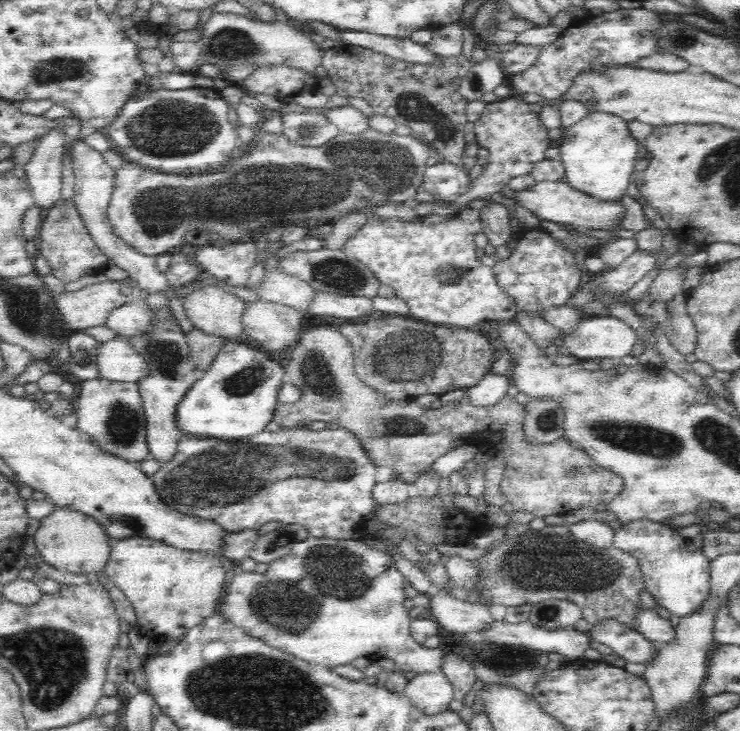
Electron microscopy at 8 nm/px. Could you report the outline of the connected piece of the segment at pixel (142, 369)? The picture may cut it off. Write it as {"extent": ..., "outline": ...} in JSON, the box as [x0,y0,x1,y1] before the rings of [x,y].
{"extent":[96,338,148,383],"outline":[[[126,338],[100,343],[96,361],[99,379],[109,382],[138,383],[148,373],[145,358],[129,346]]]}

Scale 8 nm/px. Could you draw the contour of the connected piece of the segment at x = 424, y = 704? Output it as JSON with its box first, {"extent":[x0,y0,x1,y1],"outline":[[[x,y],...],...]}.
{"extent":[404,669,453,714],"outline":[[[441,669],[420,672],[408,680],[404,695],[410,703],[426,714],[440,714],[449,709],[453,690]]]}

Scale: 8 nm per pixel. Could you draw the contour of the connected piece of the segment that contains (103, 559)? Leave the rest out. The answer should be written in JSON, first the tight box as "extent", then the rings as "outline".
{"extent":[33,506,115,576],"outline":[[[54,506],[53,511],[38,521],[40,525],[33,534],[35,548],[47,563],[59,571],[77,575],[93,576],[105,570],[115,541],[93,516]]]}

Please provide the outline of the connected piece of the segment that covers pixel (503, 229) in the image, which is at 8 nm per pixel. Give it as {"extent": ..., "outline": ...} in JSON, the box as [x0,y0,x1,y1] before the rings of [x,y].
{"extent":[481,202,514,250],"outline":[[[489,202],[487,207],[481,210],[483,233],[487,236],[490,250],[504,246],[514,238],[510,225],[510,216],[504,207],[504,203]]]}

